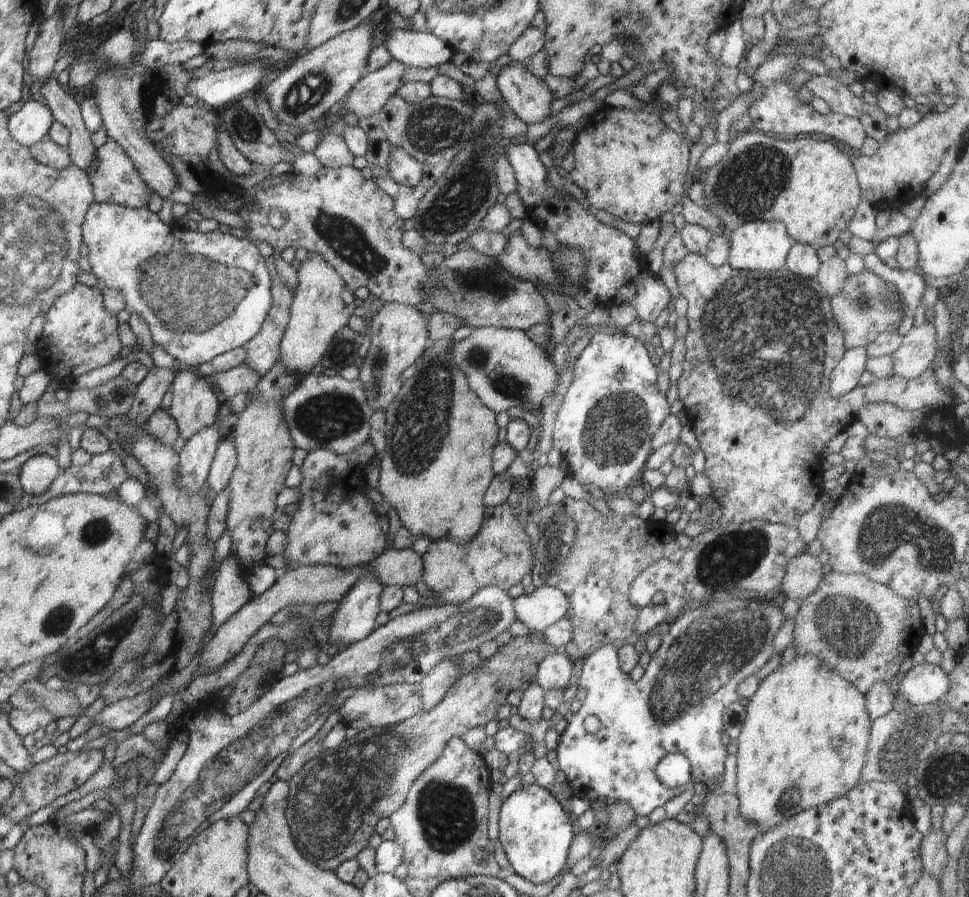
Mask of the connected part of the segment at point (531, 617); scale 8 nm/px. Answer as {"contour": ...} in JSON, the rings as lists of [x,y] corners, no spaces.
{"contour":[[[552,586],[535,588],[532,594],[523,594],[514,599],[516,621],[522,622],[531,633],[543,633],[544,628],[566,616],[570,608],[568,596]]]}

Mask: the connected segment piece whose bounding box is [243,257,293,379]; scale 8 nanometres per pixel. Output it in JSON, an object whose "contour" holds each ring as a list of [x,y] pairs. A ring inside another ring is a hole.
{"contour":[[[265,258],[265,264],[272,278],[272,308],[258,335],[243,347],[246,350],[244,364],[254,370],[260,379],[277,364],[280,357],[279,345],[288,327],[293,302],[292,292],[278,278],[273,258]]]}

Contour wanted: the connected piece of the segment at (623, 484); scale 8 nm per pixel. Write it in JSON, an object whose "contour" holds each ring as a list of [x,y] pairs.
{"contour":[[[601,329],[596,332],[590,340],[590,344],[582,350],[582,354],[574,364],[574,379],[568,392],[564,395],[564,400],[554,422],[552,447],[560,453],[564,464],[568,466],[568,475],[576,479],[583,486],[594,485],[602,490],[605,497],[618,497],[626,494],[628,488],[640,481],[639,475],[647,466],[648,458],[652,454],[652,440],[656,432],[660,429],[665,419],[669,416],[670,408],[667,397],[661,394],[657,386],[657,366],[654,366],[650,356],[642,342],[634,336],[628,336],[624,331],[619,334],[611,333],[610,329]]]}

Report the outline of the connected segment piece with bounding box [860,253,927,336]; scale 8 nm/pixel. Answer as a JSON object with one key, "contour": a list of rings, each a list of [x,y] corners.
{"contour":[[[876,253],[860,256],[864,260],[865,269],[870,270],[885,282],[893,284],[897,292],[904,298],[906,304],[905,318],[897,333],[900,336],[906,336],[913,328],[916,310],[920,306],[927,288],[924,278],[914,270],[902,271],[898,268],[890,268],[878,258]]]}

